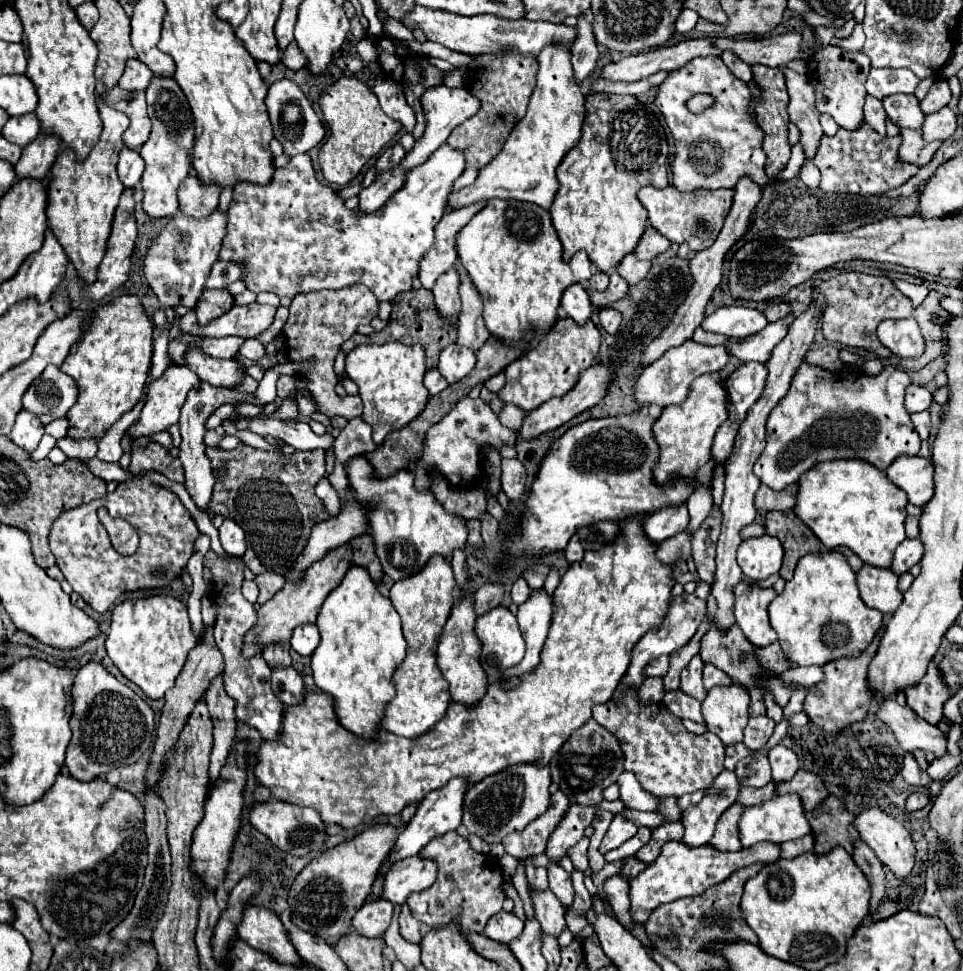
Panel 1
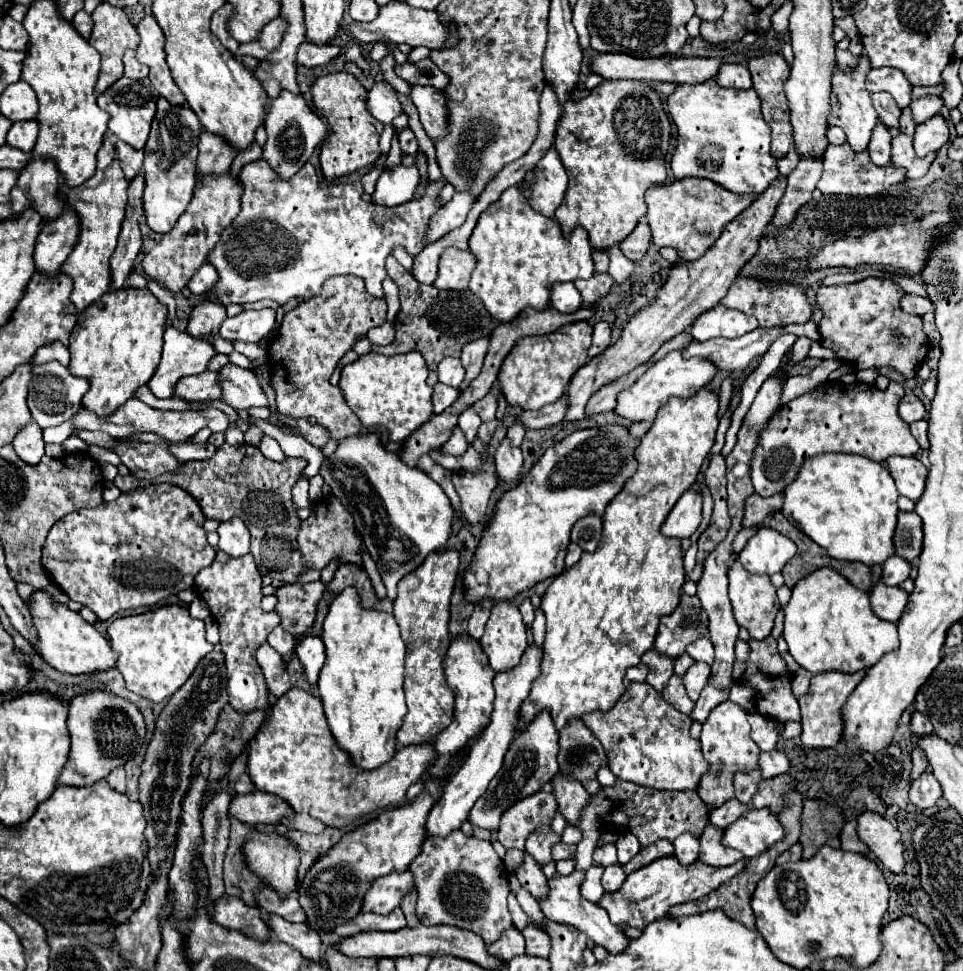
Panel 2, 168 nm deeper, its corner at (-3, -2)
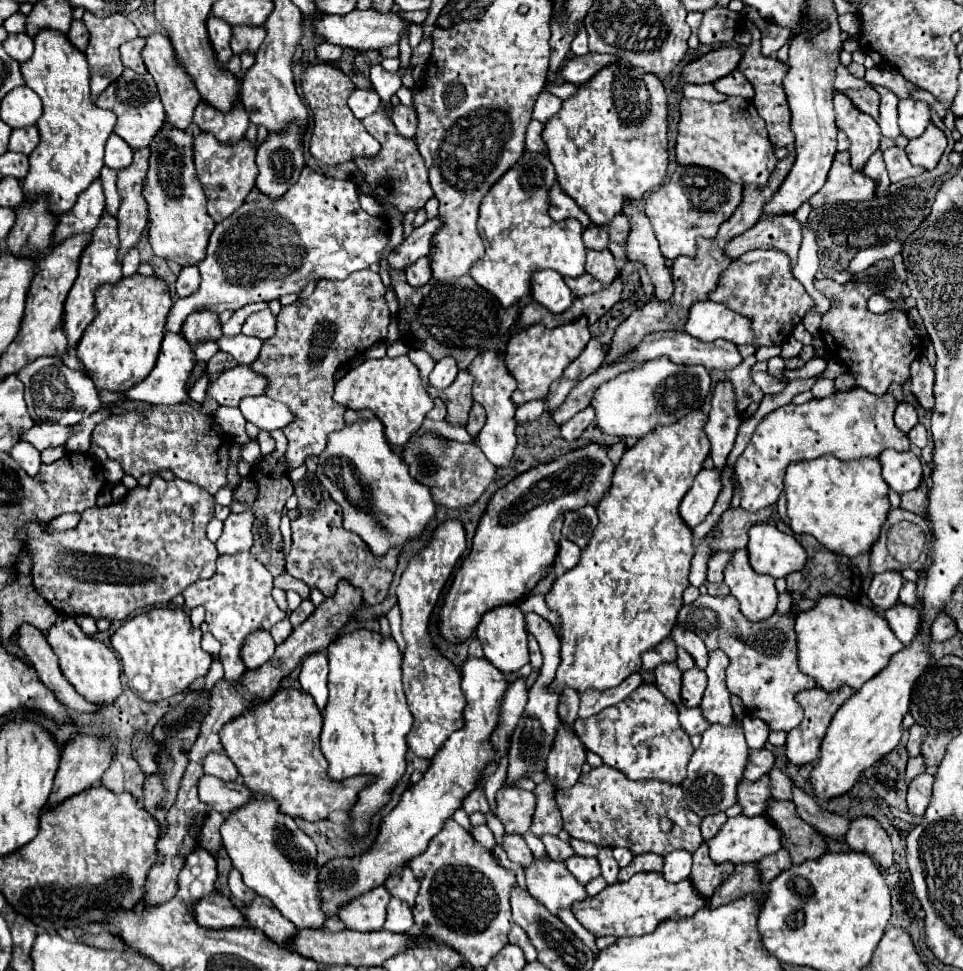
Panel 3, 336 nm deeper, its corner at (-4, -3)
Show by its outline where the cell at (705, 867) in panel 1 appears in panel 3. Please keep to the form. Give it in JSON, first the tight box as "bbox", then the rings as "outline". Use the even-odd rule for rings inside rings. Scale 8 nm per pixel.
{"bbox":[586,873,706,937],"outline":[[[636,873],[624,883],[608,885],[600,891],[594,899],[590,909],[586,909],[588,917],[594,917],[592,931],[596,937],[600,935],[614,935],[614,937],[632,937],[632,935],[646,935],[652,933],[662,921],[686,919],[692,917],[698,909],[706,903],[700,899],[696,891],[690,887],[690,879],[680,883],[664,881],[662,873]]]}

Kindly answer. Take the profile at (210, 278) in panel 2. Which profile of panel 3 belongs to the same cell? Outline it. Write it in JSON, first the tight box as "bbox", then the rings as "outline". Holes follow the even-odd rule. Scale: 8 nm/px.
{"bbox":[176,267,200,297],"outline":[[[184,267],[176,279],[176,293],[178,297],[188,297],[198,291],[200,285],[200,271],[198,267]]]}

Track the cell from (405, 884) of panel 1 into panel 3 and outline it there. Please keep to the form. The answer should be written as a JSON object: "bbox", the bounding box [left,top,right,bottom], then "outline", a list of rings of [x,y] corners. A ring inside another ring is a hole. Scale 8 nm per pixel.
{"bbox":[340,887,390,933],"outline":[[[376,887],[350,903],[340,907],[340,921],[344,921],[346,929],[354,929],[360,933],[380,931],[384,927],[384,913],[390,901],[390,893],[384,887]]]}

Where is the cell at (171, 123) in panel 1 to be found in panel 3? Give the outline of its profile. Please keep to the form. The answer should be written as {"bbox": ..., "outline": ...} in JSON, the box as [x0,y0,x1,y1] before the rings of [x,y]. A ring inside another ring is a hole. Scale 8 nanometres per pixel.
{"bbox":[144,125,216,267],"outline":[[[164,125],[164,129],[152,139],[150,149],[150,171],[146,177],[144,197],[150,211],[148,237],[152,237],[152,251],[162,259],[178,263],[180,267],[198,265],[206,257],[208,237],[216,223],[206,213],[206,197],[200,189],[200,181],[196,179],[192,161],[192,137],[180,129],[172,129],[172,125]],[[170,187],[180,189],[182,195],[170,195]]]}

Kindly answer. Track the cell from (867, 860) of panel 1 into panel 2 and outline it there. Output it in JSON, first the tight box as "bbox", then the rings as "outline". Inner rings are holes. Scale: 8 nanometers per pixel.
{"bbox":[841,822,869,854],"outline":[[[845,822],[843,830],[841,830],[841,848],[849,850],[849,852],[857,852],[857,854],[869,854],[869,848],[865,842],[859,840],[857,836],[857,822]]]}

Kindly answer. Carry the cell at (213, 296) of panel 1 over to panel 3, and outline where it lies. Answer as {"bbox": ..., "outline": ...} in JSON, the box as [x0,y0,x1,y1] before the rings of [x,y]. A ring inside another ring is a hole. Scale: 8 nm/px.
{"bbox":[182,311,222,347],"outline":[[[196,311],[188,315],[188,319],[182,325],[182,337],[196,347],[204,341],[216,341],[222,335],[218,315],[212,311]]]}

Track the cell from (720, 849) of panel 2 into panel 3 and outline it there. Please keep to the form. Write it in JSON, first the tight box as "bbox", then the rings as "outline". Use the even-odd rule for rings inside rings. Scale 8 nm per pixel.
{"bbox":[692,843,734,903],"outline":[[[702,843],[702,847],[694,853],[694,865],[692,865],[692,887],[698,891],[698,895],[710,903],[710,897],[714,895],[716,887],[722,885],[722,881],[726,877],[722,875],[730,875],[734,873],[734,865],[712,865],[710,857],[708,857],[708,847],[706,843]]]}

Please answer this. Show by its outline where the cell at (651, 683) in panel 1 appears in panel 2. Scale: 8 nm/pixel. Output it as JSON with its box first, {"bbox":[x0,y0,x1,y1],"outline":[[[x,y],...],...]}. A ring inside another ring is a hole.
{"bbox":[641,650,673,692],"outline":[[[649,650],[643,654],[641,662],[651,668],[651,676],[647,676],[647,684],[651,684],[657,692],[663,692],[663,686],[673,676],[673,660],[655,650]]]}

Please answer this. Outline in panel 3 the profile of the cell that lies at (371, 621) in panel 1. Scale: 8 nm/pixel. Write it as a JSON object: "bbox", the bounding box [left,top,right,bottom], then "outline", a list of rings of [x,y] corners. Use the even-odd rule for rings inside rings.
{"bbox":[300,631,412,839],"outline":[[[354,631],[330,643],[328,655],[324,651],[312,653],[302,661],[300,685],[312,695],[316,707],[324,707],[324,727],[320,735],[320,749],[328,761],[328,777],[344,781],[356,775],[372,775],[374,781],[366,785],[354,807],[350,809],[348,839],[362,839],[370,831],[372,817],[390,803],[392,789],[406,771],[408,743],[406,735],[412,729],[412,713],[406,705],[402,689],[402,653],[394,639],[382,639],[380,633]],[[330,659],[330,675],[328,675]],[[328,681],[328,687],[326,687]],[[330,689],[330,697],[328,697]],[[328,701],[328,705],[326,705]]]}

